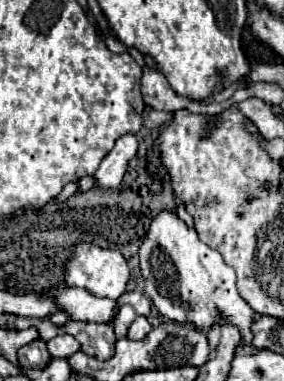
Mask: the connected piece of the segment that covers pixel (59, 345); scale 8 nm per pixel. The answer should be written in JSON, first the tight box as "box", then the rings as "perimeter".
{"box":[48,335,80,359],"perimeter":[[[58,335],[52,341],[48,341],[48,351],[54,359],[72,357],[76,351],[80,351],[80,345],[72,345],[72,339],[68,339],[68,335]]]}

